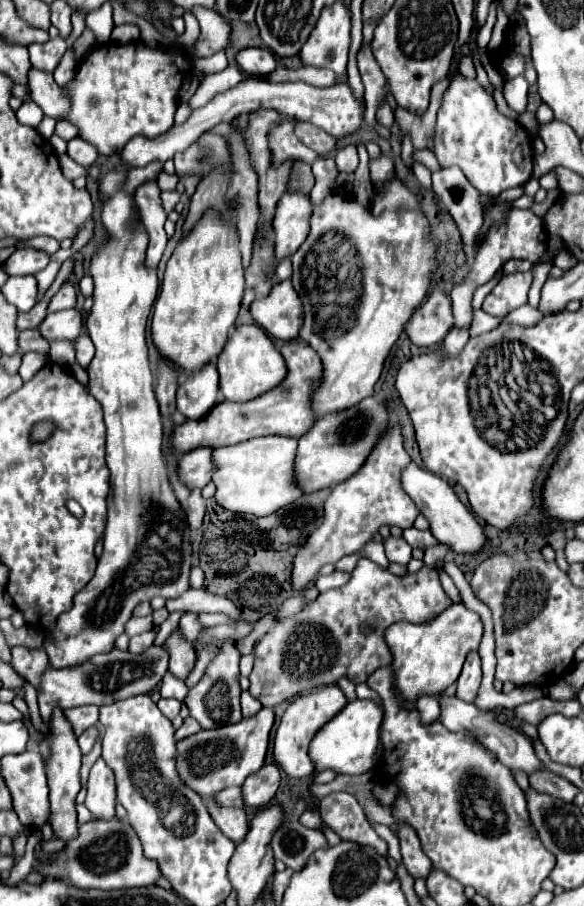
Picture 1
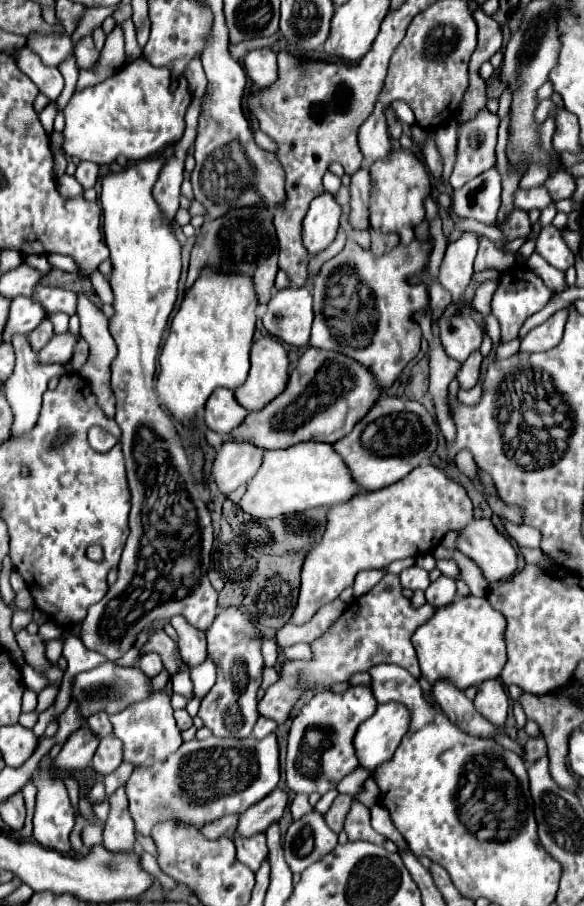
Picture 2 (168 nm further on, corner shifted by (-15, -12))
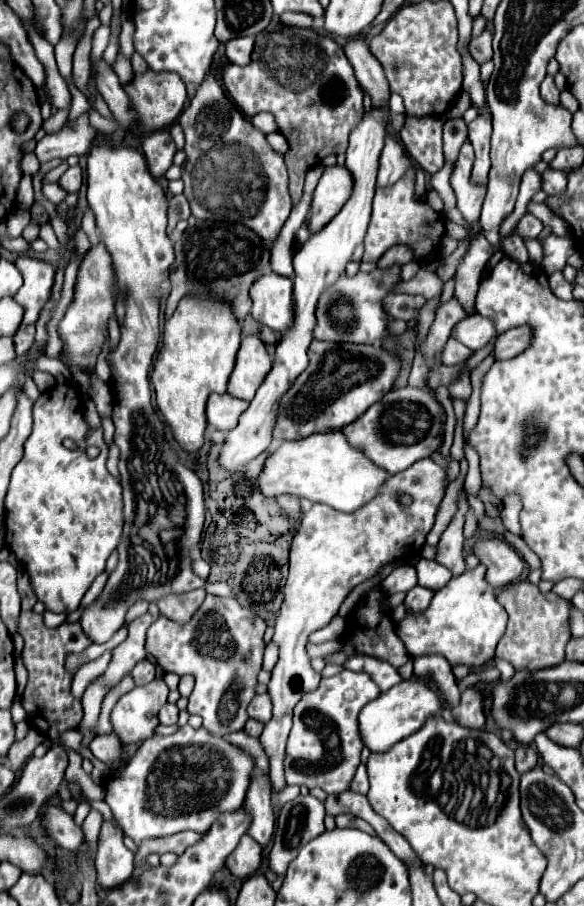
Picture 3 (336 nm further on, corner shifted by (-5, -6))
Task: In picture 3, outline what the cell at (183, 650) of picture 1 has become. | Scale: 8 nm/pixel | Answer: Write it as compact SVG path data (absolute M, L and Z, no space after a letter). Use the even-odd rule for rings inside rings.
M196 589L178 597L162 597L162 601L158 601L158 609L170 621L184 625L194 617L198 607L204 603L204 597L206 597L204 589Z

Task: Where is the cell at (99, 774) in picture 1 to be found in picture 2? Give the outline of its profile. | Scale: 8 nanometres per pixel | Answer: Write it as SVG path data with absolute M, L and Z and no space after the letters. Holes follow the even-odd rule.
M120 787L110 797L110 815L104 827L104 847L112 853L132 853L134 841L134 823L128 813L124 787Z

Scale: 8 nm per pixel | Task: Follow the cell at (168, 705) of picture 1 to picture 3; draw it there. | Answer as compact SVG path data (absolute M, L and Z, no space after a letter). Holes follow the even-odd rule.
M166 703L166 705L160 709L158 717L160 717L160 723L162 723L162 725L174 725L174 723L178 721L178 707L172 705L172 703Z

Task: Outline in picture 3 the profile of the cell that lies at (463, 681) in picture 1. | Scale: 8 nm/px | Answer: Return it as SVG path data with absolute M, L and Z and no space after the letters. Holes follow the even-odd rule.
M466 687L462 691L460 707L452 711L454 719L470 729L484 729L486 715L484 715L484 693L478 687Z

